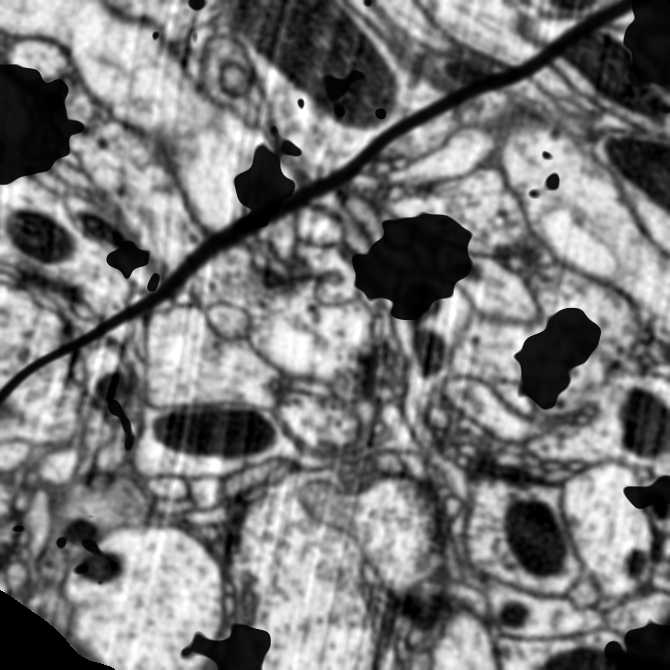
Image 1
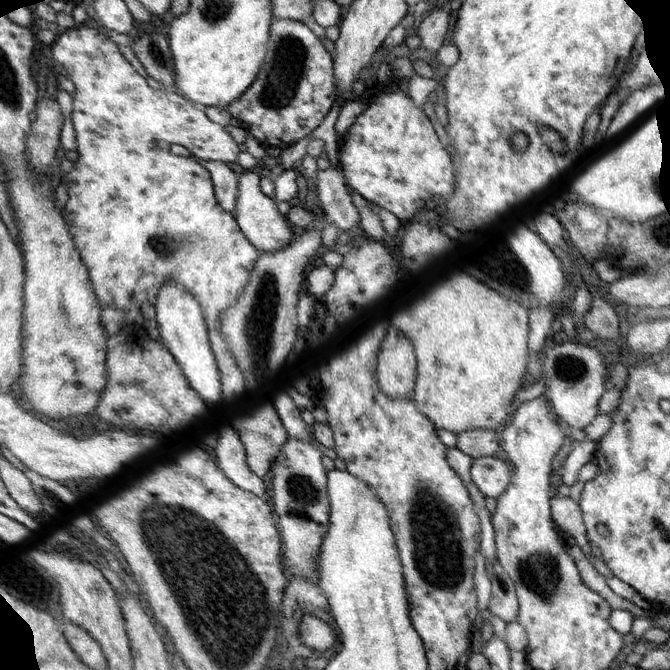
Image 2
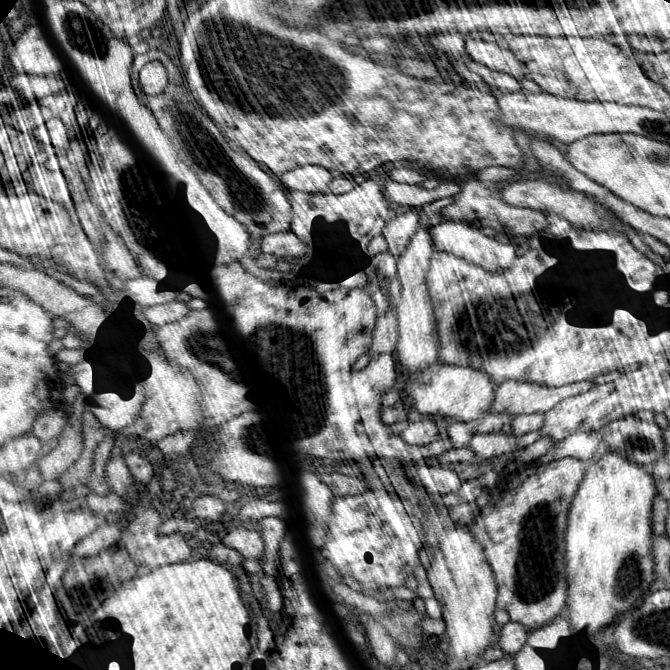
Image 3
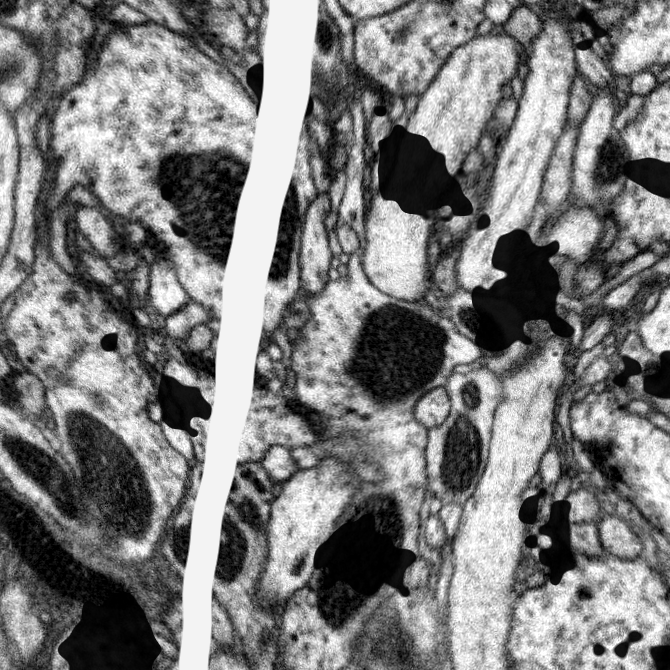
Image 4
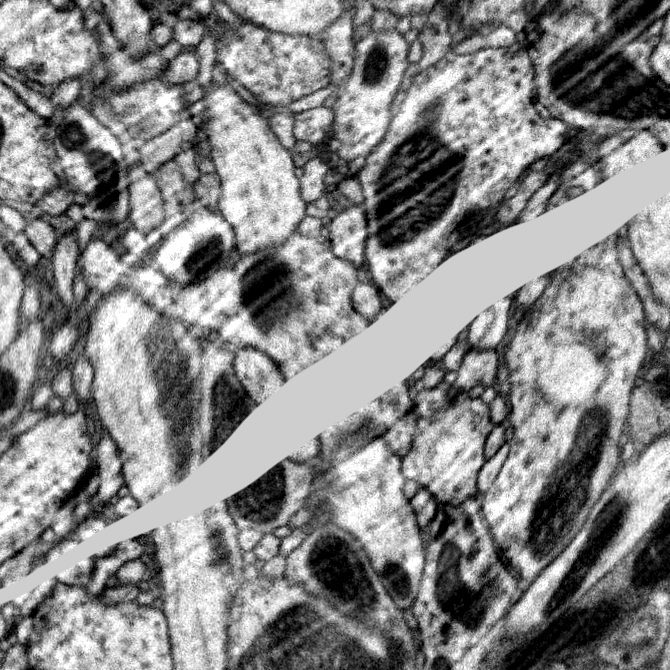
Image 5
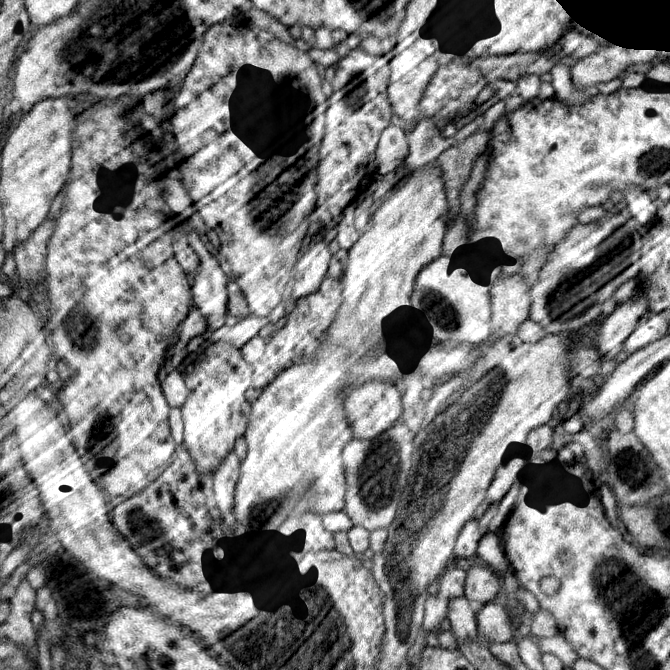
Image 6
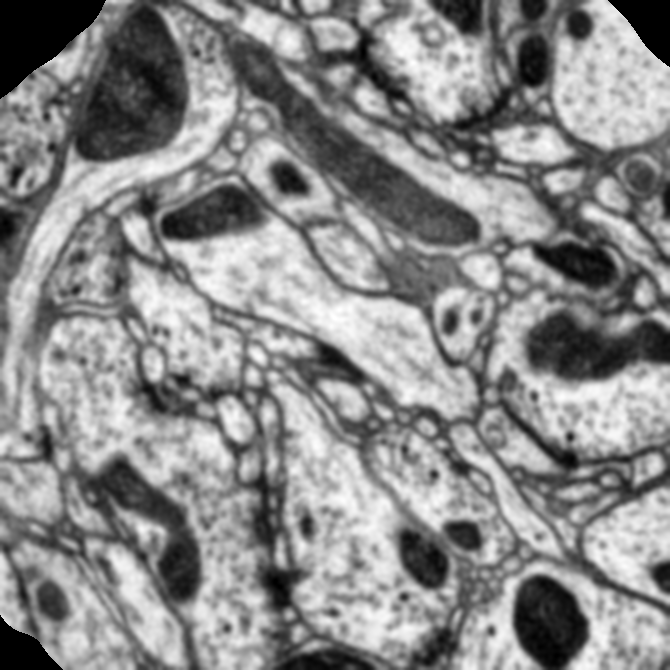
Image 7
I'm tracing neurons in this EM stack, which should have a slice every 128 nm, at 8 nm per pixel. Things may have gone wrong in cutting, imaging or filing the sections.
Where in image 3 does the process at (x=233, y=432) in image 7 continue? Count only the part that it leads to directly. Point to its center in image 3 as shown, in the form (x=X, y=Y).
(x=457, y=239)

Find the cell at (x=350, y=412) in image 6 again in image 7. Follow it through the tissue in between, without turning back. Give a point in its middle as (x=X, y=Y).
(x=347, y=257)

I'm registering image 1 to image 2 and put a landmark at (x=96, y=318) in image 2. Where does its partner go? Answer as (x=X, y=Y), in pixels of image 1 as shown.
(x=553, y=238)

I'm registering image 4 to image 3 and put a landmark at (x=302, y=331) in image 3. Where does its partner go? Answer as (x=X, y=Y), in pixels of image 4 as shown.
(x=347, y=376)

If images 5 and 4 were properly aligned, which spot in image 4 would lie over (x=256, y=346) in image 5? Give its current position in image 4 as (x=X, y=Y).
(x=432, y=380)

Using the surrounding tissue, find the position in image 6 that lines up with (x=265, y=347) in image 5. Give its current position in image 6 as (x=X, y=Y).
(x=364, y=391)

